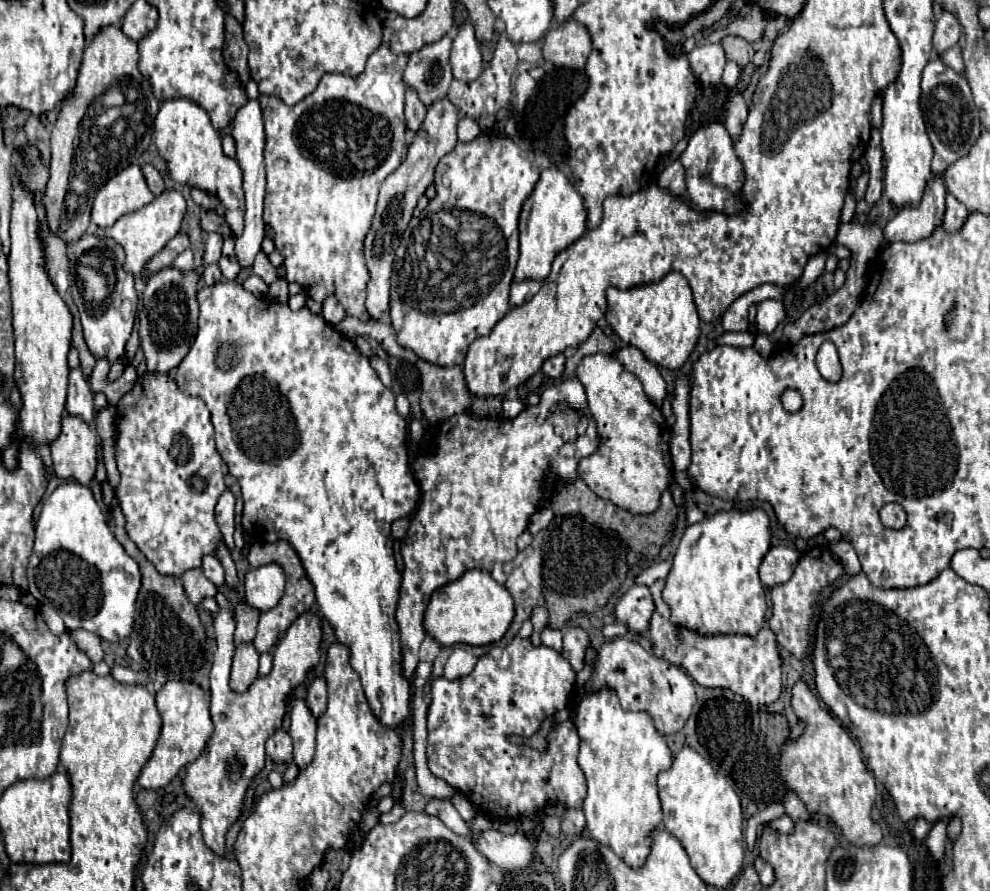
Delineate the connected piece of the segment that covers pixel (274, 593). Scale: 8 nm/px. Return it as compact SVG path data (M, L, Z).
M275 563L251 569L245 575L245 583L243 583L245 601L251 607L255 607L259 613L277 607L277 603L283 597L283 589L285 589L285 573Z

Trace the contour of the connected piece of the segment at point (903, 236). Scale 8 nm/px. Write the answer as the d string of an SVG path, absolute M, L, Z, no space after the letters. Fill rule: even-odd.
M931 173L923 199L917 205L909 205L899 211L883 229L885 241L919 241L939 227L945 209L945 183L943 175Z

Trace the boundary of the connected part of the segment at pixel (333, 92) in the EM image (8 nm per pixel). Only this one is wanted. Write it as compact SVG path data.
M381 45L367 61L359 77L323 77L317 89L295 105L285 105L277 97L259 97L265 119L265 223L275 231L275 249L283 255L285 277L289 283L299 283L315 301L335 295L345 311L361 321L367 321L365 287L369 273L361 261L363 241L371 227L375 203L383 179L395 171L407 153L405 143L405 81L403 71L409 57L393 53Z

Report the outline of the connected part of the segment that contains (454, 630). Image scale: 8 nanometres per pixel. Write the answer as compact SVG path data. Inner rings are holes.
M469 569L457 581L437 589L425 611L425 631L443 647L457 643L487 645L501 641L515 617L515 603L505 585L499 585L487 571Z

